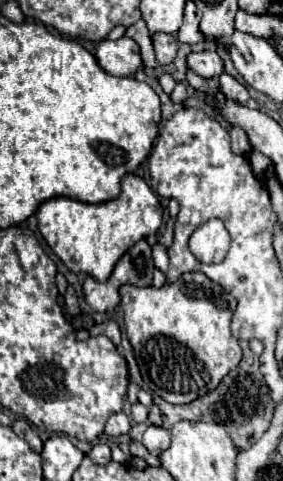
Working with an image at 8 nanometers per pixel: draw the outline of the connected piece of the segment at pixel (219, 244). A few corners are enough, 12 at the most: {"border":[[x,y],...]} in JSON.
{"border":[[218,219],[190,237],[202,263],[218,263],[230,249],[230,233]]}

